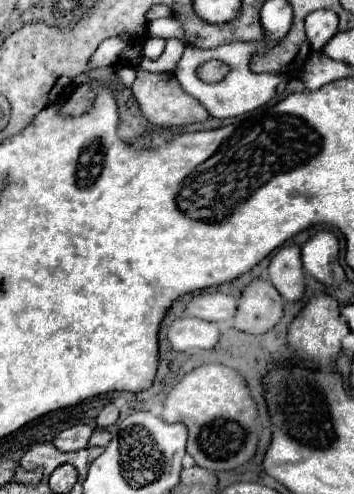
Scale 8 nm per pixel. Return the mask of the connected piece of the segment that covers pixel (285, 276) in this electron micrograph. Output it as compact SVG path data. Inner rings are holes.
M285 246L269 264L269 280L285 302L299 302L305 294L305 276L301 266L301 248Z

